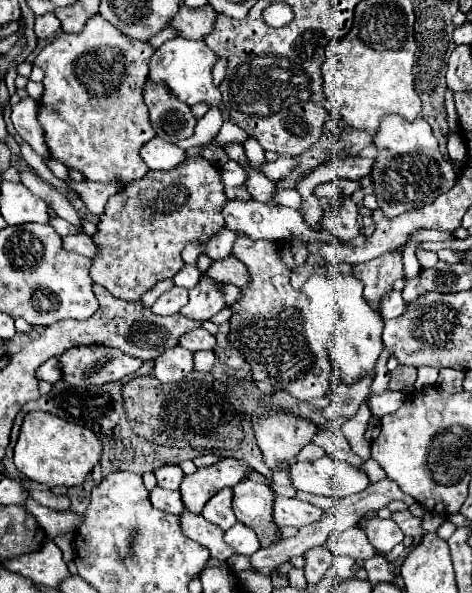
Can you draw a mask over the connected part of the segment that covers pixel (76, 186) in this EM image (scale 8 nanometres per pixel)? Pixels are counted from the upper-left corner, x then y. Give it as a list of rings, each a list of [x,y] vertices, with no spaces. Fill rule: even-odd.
[[[64,180],[68,184],[68,188],[72,188],[78,198],[84,202],[84,206],[100,216],[102,210],[104,210],[104,204],[106,200],[118,192],[120,188],[120,182],[118,180],[110,180],[110,182],[92,182],[92,180],[82,180],[82,182],[74,182],[74,180]]]

